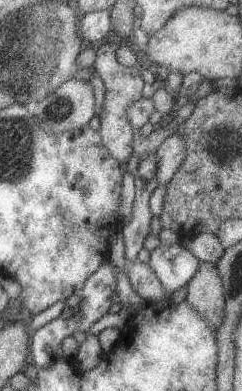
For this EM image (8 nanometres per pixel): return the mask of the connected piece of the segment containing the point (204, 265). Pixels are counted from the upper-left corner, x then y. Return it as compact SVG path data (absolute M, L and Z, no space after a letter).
M199 262L198 271L189 281L187 289L186 301L198 313L201 313L205 320L213 327L213 330L216 331L223 322L225 312L225 291L217 266L212 262Z

